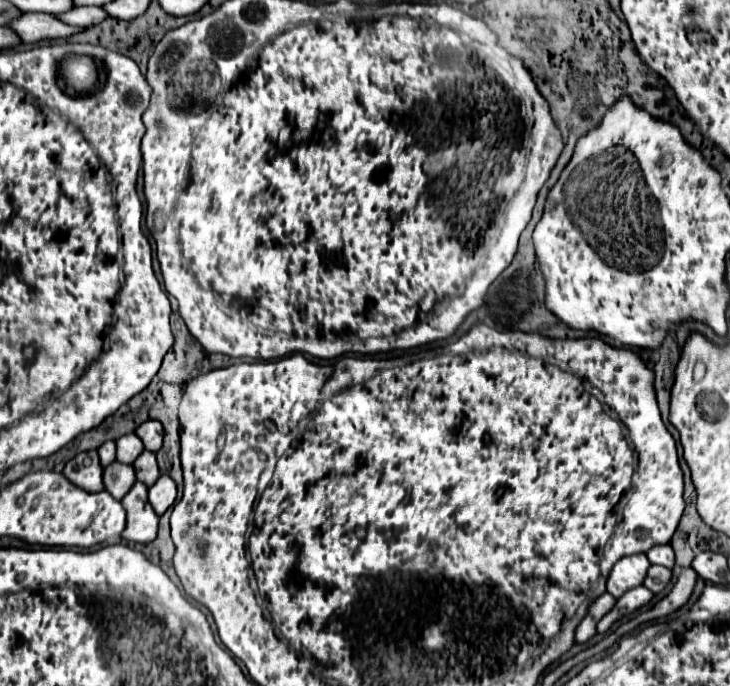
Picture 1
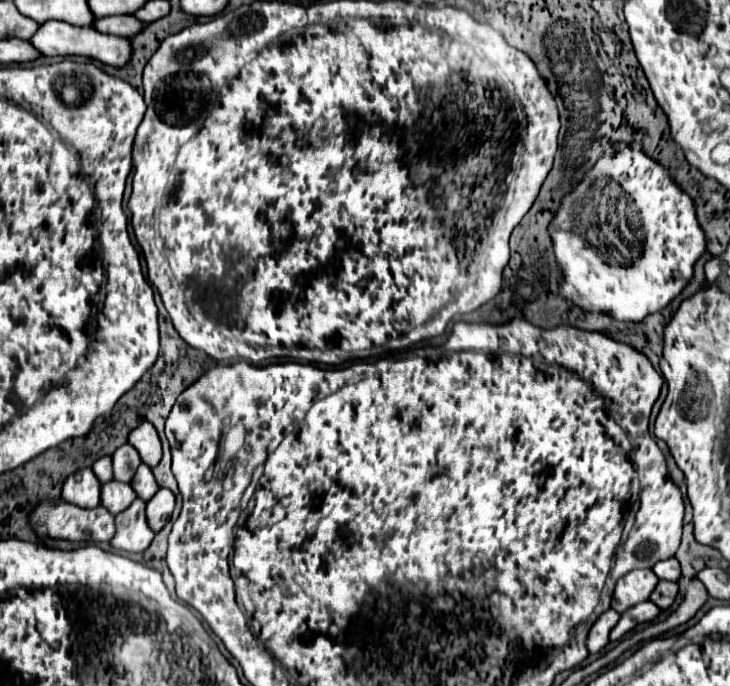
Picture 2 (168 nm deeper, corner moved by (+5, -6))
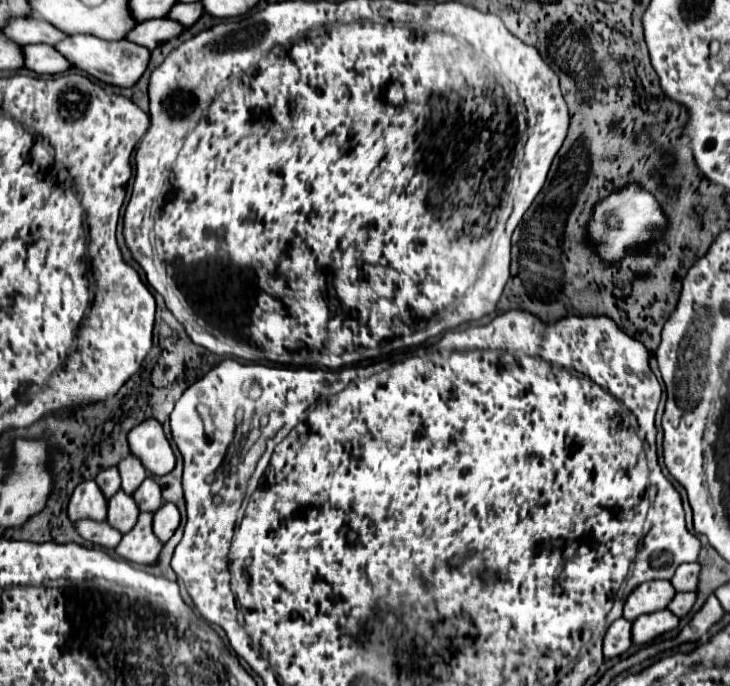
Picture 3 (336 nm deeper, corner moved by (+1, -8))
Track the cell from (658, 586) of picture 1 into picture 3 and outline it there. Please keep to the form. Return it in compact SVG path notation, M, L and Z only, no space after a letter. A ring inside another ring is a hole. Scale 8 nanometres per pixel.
M678 592L678 594L674 596L674 602L670 602L668 610L674 612L678 618L682 618L682 616L686 616L686 614L692 610L694 602L696 602L696 592L686 592L686 594Z

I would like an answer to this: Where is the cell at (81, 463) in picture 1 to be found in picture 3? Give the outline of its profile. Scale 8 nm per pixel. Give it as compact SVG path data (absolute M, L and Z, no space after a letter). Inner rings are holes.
M90 480L90 482L82 482L76 486L68 504L68 518L72 522L84 520L84 518L102 522L106 520L106 510L108 510L108 502L104 494L96 486L96 482Z

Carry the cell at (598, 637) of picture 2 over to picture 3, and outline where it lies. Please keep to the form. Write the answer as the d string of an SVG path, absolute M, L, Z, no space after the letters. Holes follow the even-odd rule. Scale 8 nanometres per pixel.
M624 618L610 624L606 638L604 638L604 656L616 658L622 656L632 646L632 624Z

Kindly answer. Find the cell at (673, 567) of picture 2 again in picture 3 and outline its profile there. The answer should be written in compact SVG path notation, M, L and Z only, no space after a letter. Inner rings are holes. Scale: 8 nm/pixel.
M682 564L678 566L674 578L670 580L676 592L696 592L698 590L698 574L700 574L700 564Z

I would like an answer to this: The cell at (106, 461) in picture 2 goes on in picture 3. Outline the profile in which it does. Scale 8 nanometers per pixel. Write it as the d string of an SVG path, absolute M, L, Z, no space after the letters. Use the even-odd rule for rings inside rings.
M108 468L108 470L102 470L98 476L96 476L96 484L98 488L102 490L102 494L106 498L112 498L118 490L120 490L120 474L116 468Z

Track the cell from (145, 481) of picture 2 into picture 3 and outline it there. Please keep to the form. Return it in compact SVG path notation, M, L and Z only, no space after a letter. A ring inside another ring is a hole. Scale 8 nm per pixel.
M146 478L142 482L142 486L134 492L132 496L140 508L140 512L156 512L162 506L162 494L160 494L160 486L152 480Z

